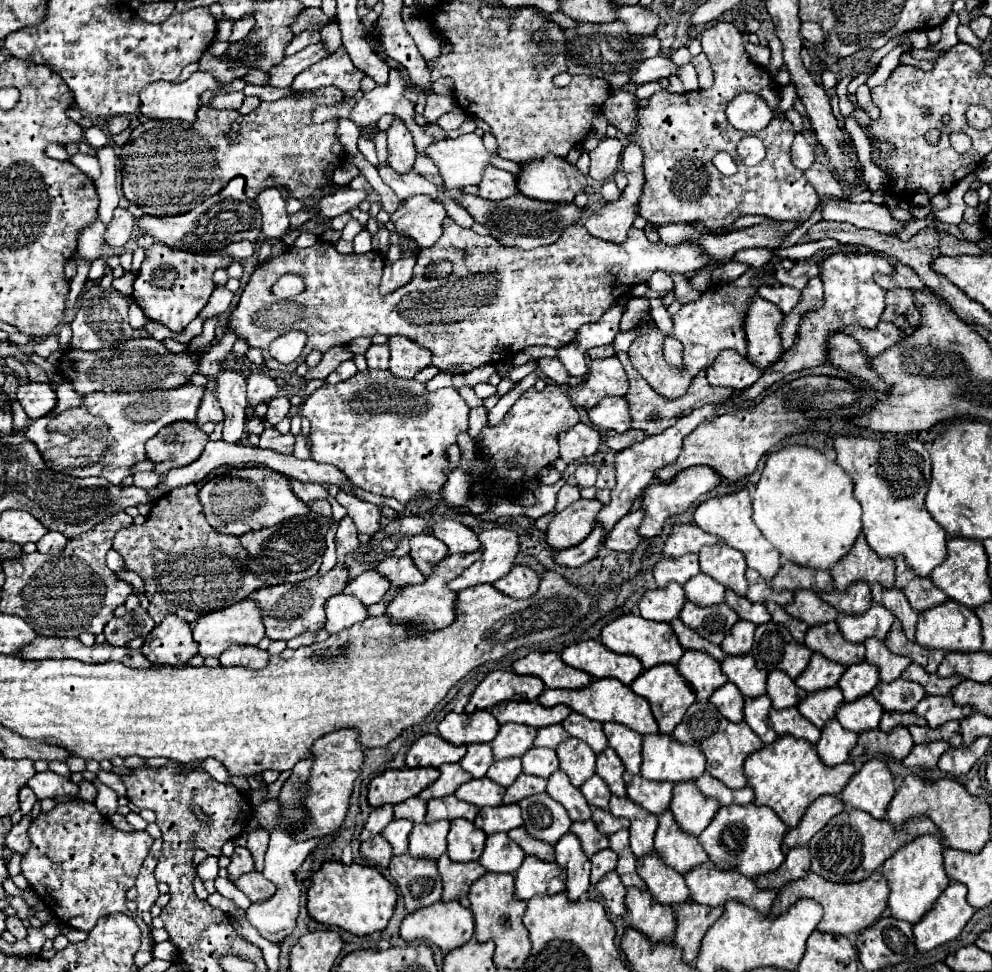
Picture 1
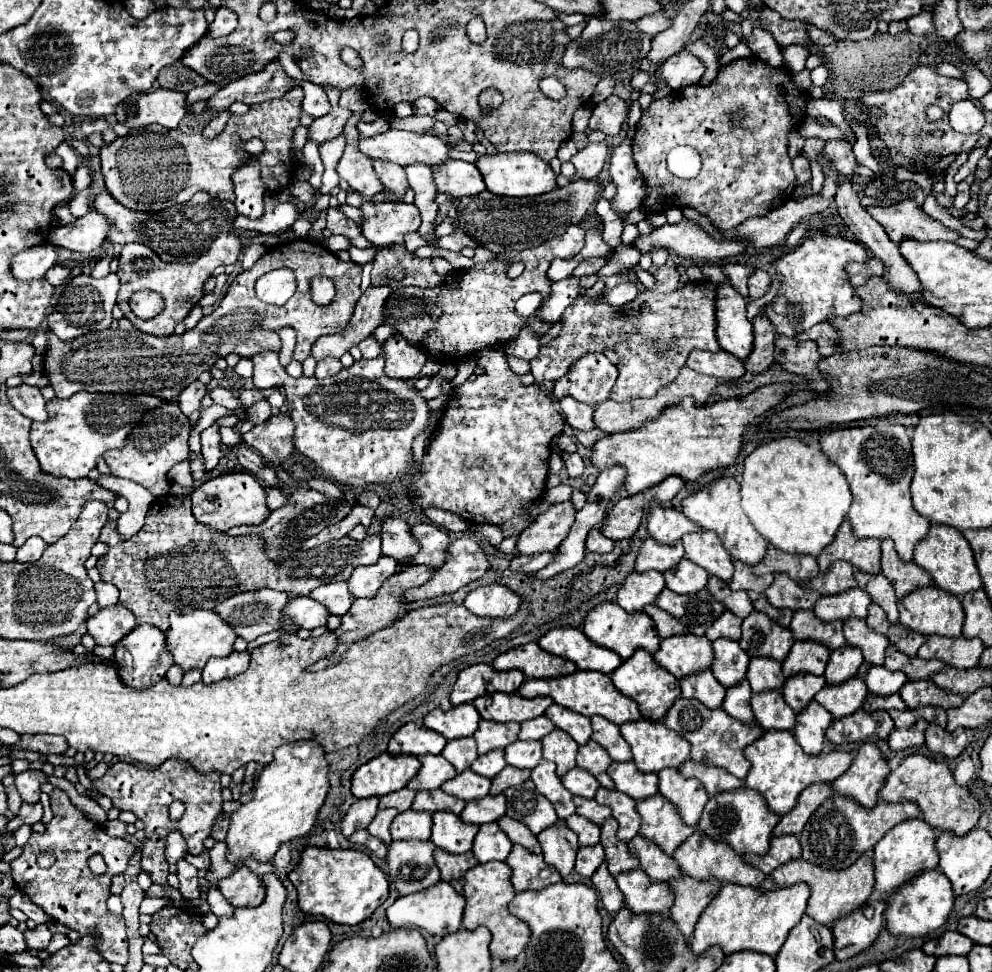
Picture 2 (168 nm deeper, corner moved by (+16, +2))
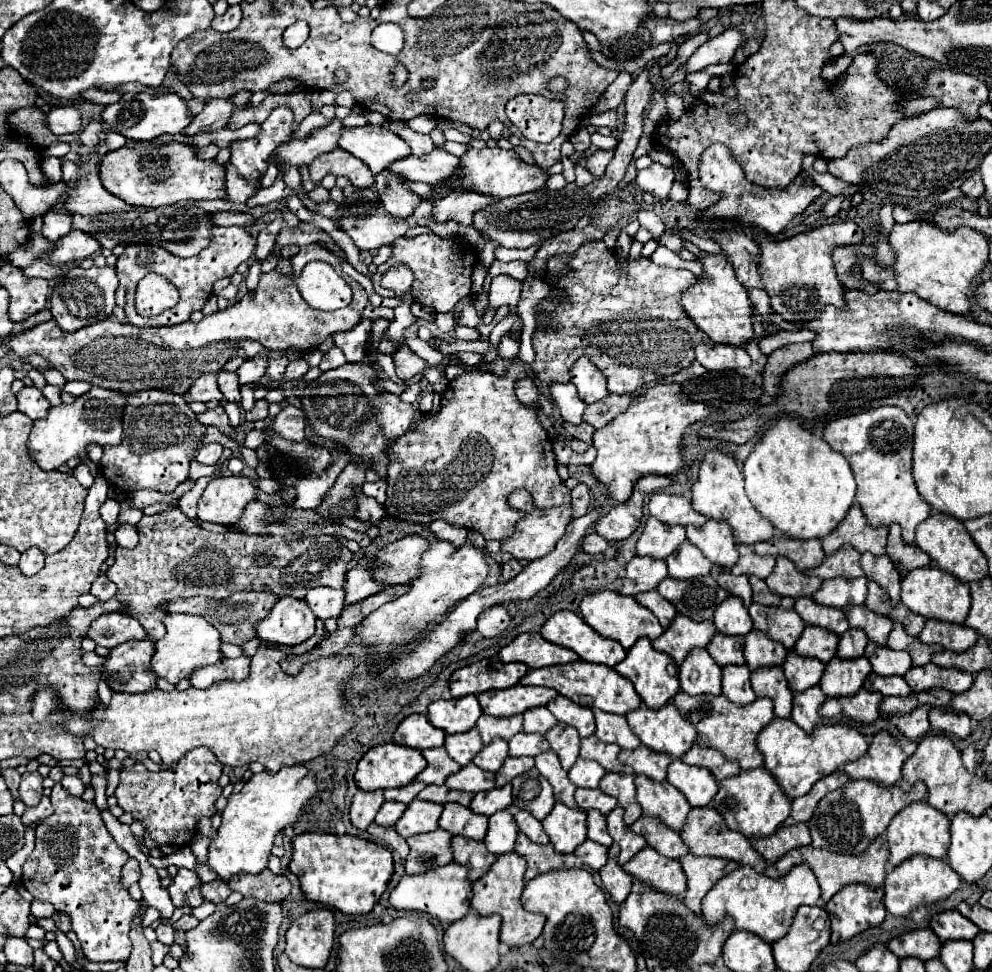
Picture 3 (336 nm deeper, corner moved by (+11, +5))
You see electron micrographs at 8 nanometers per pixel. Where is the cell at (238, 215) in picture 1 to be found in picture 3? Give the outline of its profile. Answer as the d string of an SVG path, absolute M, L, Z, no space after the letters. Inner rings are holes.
M97 171L79 179L77 187L65 201L65 207L73 215L73 229L81 229L93 235L101 243L101 247L107 249L115 249L117 245L149 243L149 245L159 245L177 257L193 257L199 255L199 251L209 247L211 243L213 221L211 215L201 207L197 205L189 205L189 207L173 205L173 207L159 207L159 209L133 207L121 201L119 197L111 195L103 187Z

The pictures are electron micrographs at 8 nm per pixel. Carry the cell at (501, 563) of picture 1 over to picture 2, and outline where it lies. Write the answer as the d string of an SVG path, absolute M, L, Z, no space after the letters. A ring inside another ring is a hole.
M462 536L448 544L446 560L436 574L418 588L404 592L404 602L422 602L442 594L452 594L478 580L488 570L488 558L474 536Z

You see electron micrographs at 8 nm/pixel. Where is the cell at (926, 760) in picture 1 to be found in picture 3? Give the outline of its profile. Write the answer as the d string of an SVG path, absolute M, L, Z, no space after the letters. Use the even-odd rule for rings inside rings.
M921 705L907 715L891 715L891 725L895 725L899 733L911 741L923 739L931 731L931 725L927 719L929 711L931 711L929 705Z

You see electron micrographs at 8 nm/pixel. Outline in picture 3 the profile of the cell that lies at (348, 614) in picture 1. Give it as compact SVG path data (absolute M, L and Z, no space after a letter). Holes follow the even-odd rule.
M281 597L269 615L259 621L257 637L279 645L297 645L315 635L315 621L305 599Z

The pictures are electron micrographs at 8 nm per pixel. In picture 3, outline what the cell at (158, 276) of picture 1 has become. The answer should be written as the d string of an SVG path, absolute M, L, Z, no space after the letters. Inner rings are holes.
M213 227L213 239L211 245L207 249L203 249L197 257L189 257L189 259L181 259L171 255L169 251L165 251L163 247L153 247L153 245L145 245L145 243L133 243L129 247L125 247L123 255L117 261L117 277L119 283L127 289L127 305L125 305L125 315L129 319L131 325L137 327L169 327L169 325L179 325L183 321L189 319L189 315L193 311L203 309L205 301L209 299L209 295L213 293L213 283L221 277L229 277L235 273L235 269L239 267L239 263L247 261L255 251L255 237L251 233L247 233L243 227ZM149 273L159 273L165 279L169 279L177 291L179 291L179 305L175 305L173 309L161 313L159 317L153 319L145 319L139 317L135 311L135 287L137 283L149 275Z

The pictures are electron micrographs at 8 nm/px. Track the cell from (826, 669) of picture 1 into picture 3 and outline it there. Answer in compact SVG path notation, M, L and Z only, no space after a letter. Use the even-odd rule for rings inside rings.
M805 627L801 637L795 643L793 653L801 657L815 657L823 665L827 665L837 653L839 637L821 627Z

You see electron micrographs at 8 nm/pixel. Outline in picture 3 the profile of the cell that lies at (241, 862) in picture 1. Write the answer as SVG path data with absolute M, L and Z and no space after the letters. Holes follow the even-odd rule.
M213 879L211 883L203 883L201 895L203 895L205 901L211 901L211 903L219 905L219 903L223 903L231 895L231 889L229 889L229 885L225 881Z

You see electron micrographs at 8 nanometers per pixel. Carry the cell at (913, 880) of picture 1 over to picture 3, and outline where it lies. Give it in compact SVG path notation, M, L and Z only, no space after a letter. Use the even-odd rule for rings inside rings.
M917 801L913 805L907 805L903 811L899 811L897 817L887 827L887 843L889 843L889 867L899 867L905 859L911 859L915 855L925 855L933 859L945 859L951 837L949 837L949 817L941 811L929 807L925 801Z

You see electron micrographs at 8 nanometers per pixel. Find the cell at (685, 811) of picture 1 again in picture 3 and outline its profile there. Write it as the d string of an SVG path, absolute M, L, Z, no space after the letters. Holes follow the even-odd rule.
M675 759L667 769L667 781L677 787L691 807L707 807L719 785L705 767L693 767Z

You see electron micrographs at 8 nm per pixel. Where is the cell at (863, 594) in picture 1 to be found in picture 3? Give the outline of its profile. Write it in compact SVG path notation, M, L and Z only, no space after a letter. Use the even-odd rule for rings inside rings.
M843 545L837 553L833 553L831 557L827 557L819 567L815 569L809 569L805 573L809 575L817 575L821 579L837 579L837 577L843 577L843 579L857 579L857 577L863 577L863 569L859 567L859 553L849 547L849 545Z

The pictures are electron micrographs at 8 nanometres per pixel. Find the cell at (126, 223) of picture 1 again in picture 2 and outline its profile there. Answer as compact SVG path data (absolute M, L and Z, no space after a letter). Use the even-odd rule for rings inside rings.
M90 210L86 216L78 218L76 222L68 226L58 226L50 232L50 242L60 248L68 248L74 252L96 252L106 242L108 222L100 218L94 210Z

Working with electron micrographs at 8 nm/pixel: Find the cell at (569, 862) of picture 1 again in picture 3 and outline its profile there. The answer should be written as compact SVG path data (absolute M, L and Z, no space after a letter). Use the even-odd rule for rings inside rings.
M557 803L543 819L543 829L559 853L573 853L587 839L585 811Z

